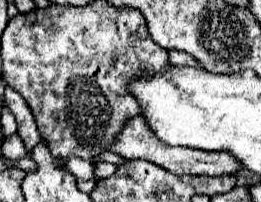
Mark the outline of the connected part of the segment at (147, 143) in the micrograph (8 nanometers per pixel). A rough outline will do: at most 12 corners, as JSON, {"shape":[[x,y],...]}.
{"shape":[[141,115],[131,117],[113,153],[175,175],[241,171],[229,153],[169,147]]}

